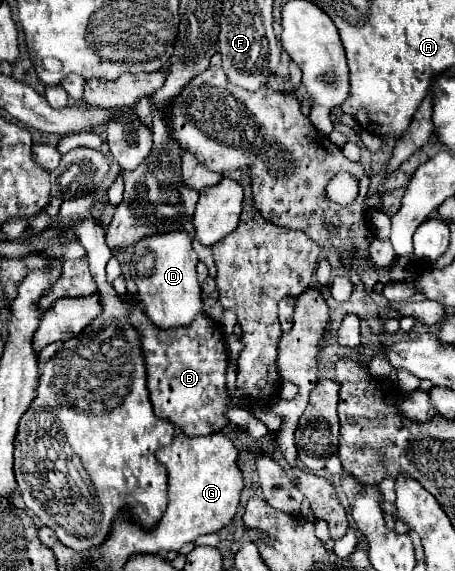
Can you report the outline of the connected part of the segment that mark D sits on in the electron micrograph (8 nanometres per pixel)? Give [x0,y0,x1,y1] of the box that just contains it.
[129,230,203,330]

